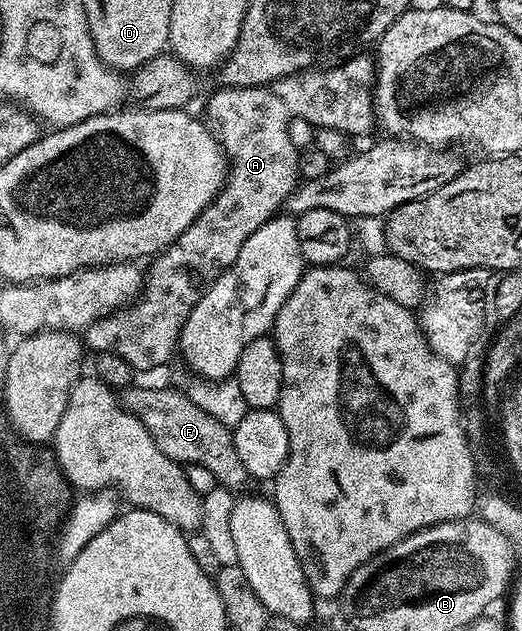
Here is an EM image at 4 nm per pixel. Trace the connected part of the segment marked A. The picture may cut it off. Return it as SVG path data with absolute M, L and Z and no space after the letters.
M359 52L352 58L346 59L344 62L337 63L333 66L325 68L315 68L313 70L301 70L299 74L293 74L287 78L281 78L275 82L269 82L263 86L253 86L252 88L240 88L239 86L227 86L225 88L218 88L218 91L210 98L210 103L206 106L206 114L204 113L205 121L208 123L208 129L214 138L218 141L222 151L225 152L228 159L228 173L226 176L226 183L222 186L222 191L217 194L213 200L208 204L208 208L204 208L204 212L200 212L200 216L196 216L196 220L184 231L179 238L175 240L170 246L167 246L161 254L157 255L149 263L148 269L144 274L144 285L141 294L137 299L129 305L121 307L114 311L113 314L107 314L95 320L93 326L89 326L84 332L84 346L87 351L94 350L95 355L112 353L129 364L133 371L141 372L141 370L154 370L157 366L162 366L170 357L175 357L178 350L178 338L182 335L184 324L188 320L188 316L192 312L192 308L196 308L196 304L202 299L203 291L198 290L198 278L206 278L205 280L213 280L225 272L230 265L236 260L236 256L240 256L240 248L244 248L244 240L248 240L248 236L252 236L254 232L266 221L272 218L278 211L285 207L288 196L292 196L292 192L300 185L300 175L298 173L298 155L299 151L292 144L292 140L288 140L288 124L294 118L303 118L308 120L313 127L323 126L328 129L338 129L347 136L354 136L354 134L366 134L370 130L370 125L375 125L376 115L374 112L374 83L376 81L376 62L373 57L369 58L369 53Z

